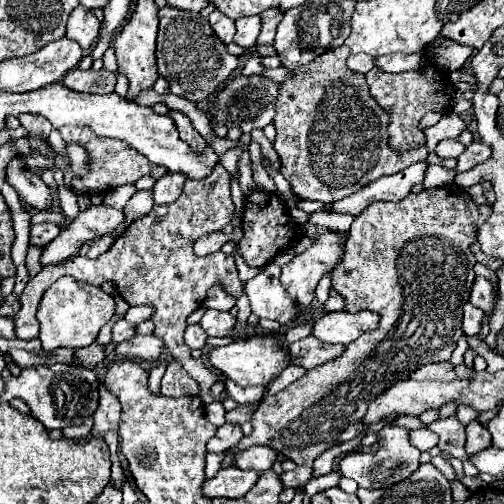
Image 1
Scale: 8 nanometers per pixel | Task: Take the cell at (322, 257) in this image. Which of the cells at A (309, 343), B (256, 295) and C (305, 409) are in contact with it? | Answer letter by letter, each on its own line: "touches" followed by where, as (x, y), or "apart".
A: apart
B: touches (284, 286)
C: touches (341, 254)

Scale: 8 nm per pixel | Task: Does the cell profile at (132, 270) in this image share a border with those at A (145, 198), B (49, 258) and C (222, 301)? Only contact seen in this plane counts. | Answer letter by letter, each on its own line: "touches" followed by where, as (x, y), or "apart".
A: touches (142, 217)
B: touches (61, 262)
C: touches (222, 288)

